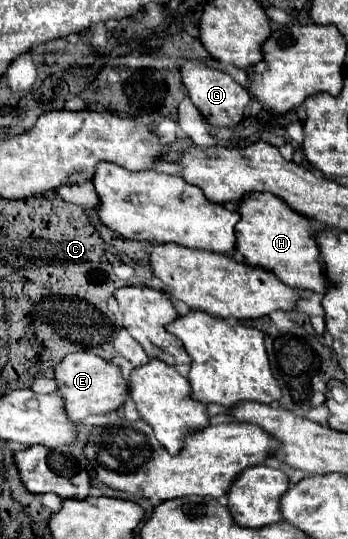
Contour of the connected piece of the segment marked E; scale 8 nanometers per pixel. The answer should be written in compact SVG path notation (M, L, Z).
M92 352L68 354L62 360L62 364L56 368L56 382L58 382L58 392L66 402L68 418L74 422L82 422L92 414L108 414L120 410L126 402L130 388L130 382L128 378L124 378L120 366L114 366Z

